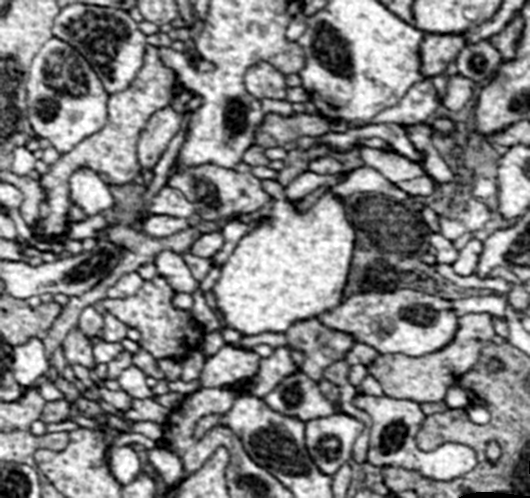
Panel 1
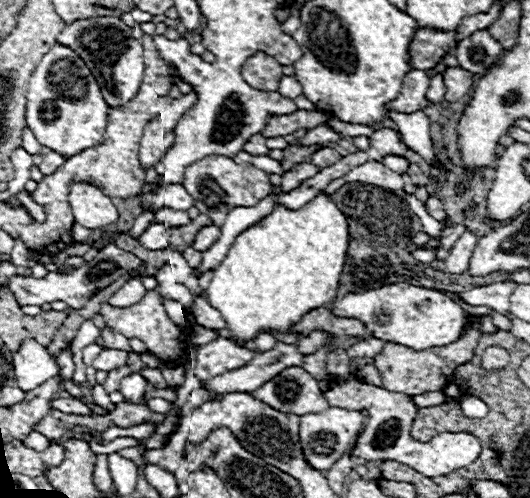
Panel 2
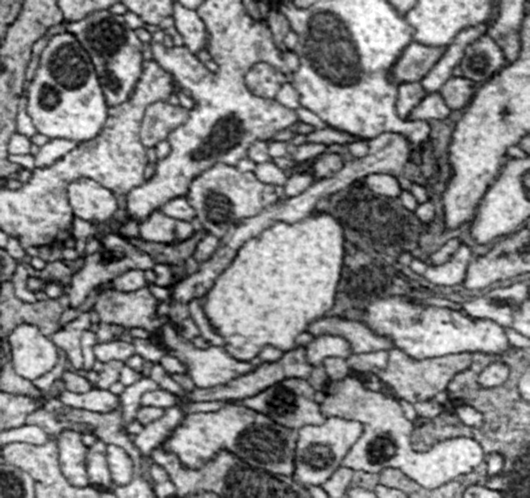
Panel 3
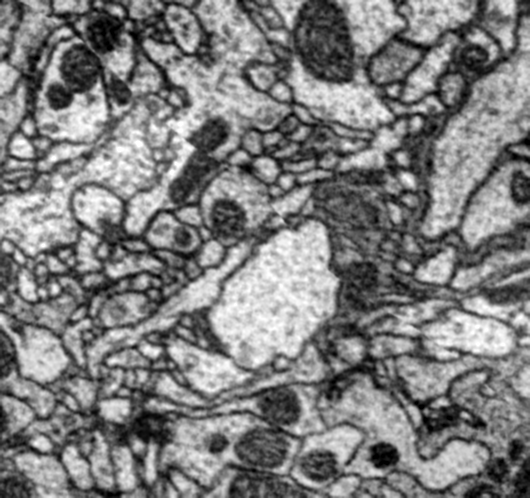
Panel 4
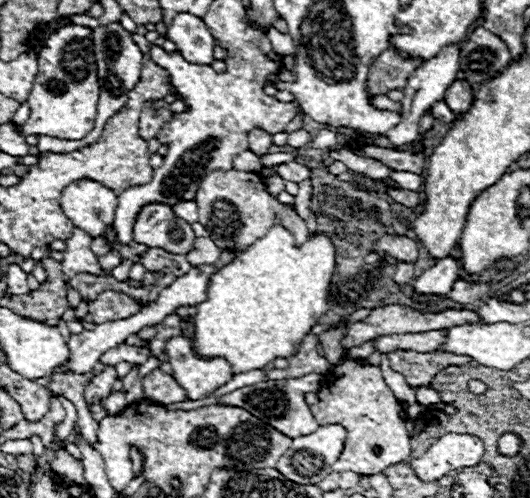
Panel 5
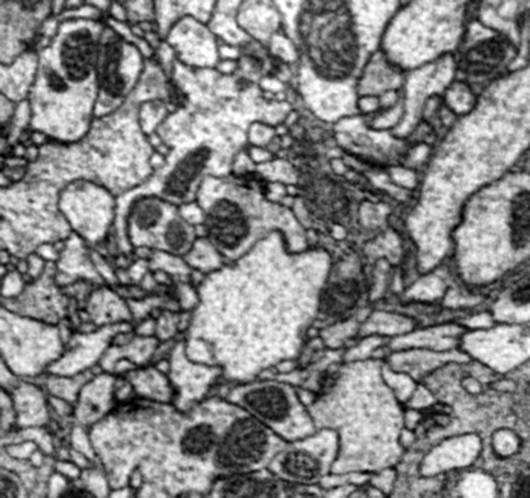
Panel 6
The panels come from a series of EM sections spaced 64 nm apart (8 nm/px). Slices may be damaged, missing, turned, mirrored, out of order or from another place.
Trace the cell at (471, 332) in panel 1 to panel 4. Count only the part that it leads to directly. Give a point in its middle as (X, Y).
(427, 381)

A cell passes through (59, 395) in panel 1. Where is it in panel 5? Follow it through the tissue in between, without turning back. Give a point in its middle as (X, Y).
(115, 402)

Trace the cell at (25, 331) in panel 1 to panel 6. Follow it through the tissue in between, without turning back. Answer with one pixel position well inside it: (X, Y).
(41, 301)

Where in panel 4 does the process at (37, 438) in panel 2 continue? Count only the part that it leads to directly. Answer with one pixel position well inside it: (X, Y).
(44, 445)

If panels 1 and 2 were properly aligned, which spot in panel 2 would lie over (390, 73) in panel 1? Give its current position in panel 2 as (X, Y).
(389, 64)

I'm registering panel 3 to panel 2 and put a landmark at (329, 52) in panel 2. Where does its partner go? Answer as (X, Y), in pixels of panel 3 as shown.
(330, 61)

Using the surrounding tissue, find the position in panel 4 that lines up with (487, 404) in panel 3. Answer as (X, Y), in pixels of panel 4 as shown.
(494, 409)

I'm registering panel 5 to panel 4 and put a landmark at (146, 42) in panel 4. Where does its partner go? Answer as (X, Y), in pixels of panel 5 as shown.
(153, 47)

